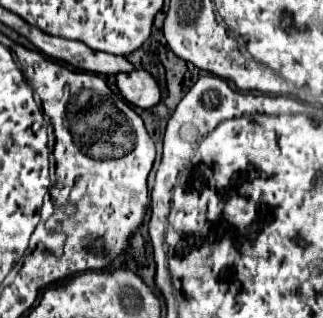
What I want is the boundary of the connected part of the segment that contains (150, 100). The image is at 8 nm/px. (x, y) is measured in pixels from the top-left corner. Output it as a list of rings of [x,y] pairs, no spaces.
[[[134,70],[130,74],[118,74],[116,84],[122,96],[138,108],[154,108],[160,102],[160,88],[146,70]]]

